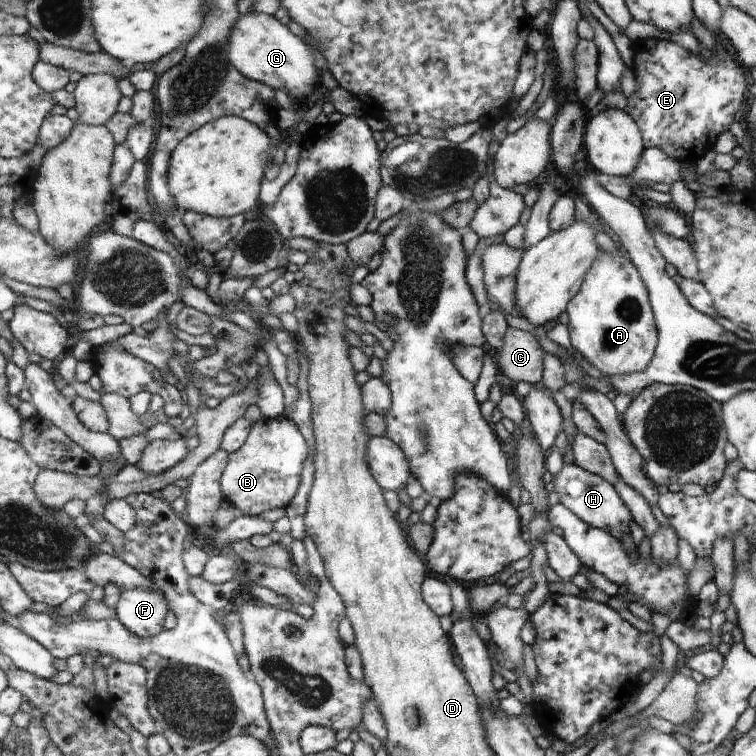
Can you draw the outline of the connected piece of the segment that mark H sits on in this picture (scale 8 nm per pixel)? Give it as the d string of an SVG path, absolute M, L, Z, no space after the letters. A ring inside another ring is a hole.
M566 464L558 474L552 478L552 484L560 503L570 509L570 512L577 514L586 524L593 525L594 528L606 530L621 540L625 535L630 535L630 526L635 518L630 508L621 498L612 484L601 476L588 472L573 464Z

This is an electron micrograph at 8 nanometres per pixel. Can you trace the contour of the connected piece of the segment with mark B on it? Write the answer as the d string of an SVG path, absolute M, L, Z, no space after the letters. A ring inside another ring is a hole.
M260 419L252 424L244 446L228 455L228 466L222 473L222 492L226 500L243 515L257 516L290 504L300 484L300 470L306 458L306 442L292 419Z

